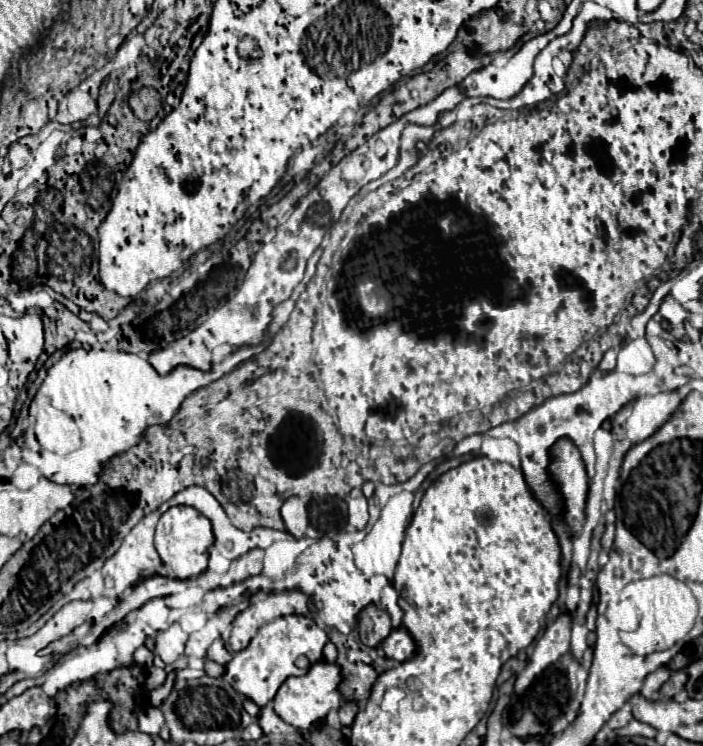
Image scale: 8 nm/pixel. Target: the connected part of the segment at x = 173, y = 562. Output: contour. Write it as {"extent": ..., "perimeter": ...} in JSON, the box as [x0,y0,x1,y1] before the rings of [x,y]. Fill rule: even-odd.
{"extent":[154,505,214,579],"perimeter":[[[178,505],[162,513],[156,525],[154,545],[164,565],[168,565],[178,579],[192,579],[208,569],[208,549],[214,543],[214,533],[210,521],[198,513],[194,507]]]}

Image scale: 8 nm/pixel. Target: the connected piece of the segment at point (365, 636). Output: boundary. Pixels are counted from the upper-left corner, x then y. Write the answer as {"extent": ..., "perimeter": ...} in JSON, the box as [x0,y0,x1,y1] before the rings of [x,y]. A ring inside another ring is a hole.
{"extent":[358,605,392,649],"perimeter":[[[368,605],[364,611],[362,611],[362,617],[360,617],[360,625],[358,625],[358,631],[360,631],[360,639],[364,645],[376,649],[380,647],[380,643],[390,635],[392,631],[392,625],[390,625],[390,617],[386,615],[384,609],[376,607],[376,605]]]}

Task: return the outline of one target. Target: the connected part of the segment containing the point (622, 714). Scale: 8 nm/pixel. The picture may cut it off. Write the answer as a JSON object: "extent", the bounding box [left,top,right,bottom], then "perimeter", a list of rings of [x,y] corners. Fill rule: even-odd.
{"extent":[608,703,632,729],"perimeter":[[[626,703],[620,711],[616,711],[616,713],[610,717],[608,725],[610,725],[612,729],[618,729],[618,727],[624,727],[630,719],[632,719],[632,703]]]}

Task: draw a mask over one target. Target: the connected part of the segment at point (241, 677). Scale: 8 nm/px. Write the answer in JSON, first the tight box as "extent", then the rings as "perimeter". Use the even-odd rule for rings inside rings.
{"extent":[222,615,328,707],"perimeter":[[[288,615],[274,619],[266,623],[264,627],[258,629],[258,633],[252,637],[250,645],[236,653],[232,661],[224,667],[222,679],[244,699],[254,701],[258,707],[266,705],[272,701],[280,689],[280,685],[290,677],[290,675],[302,675],[306,669],[296,667],[298,657],[306,657],[310,665],[318,663],[322,657],[322,647],[328,643],[328,637],[318,625],[314,623],[312,617],[302,617],[302,615]]]}

